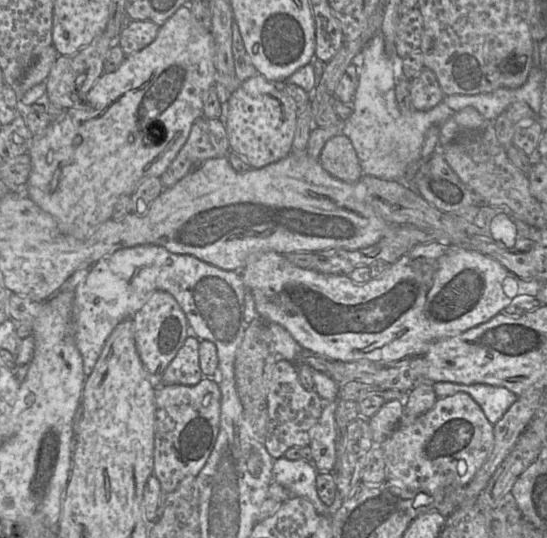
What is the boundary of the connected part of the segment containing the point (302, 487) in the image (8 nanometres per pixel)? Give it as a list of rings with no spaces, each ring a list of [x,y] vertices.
[[[285,457],[274,460],[273,481],[286,488],[291,496],[310,500],[319,514],[331,517],[330,507],[322,502],[317,493],[317,475],[313,460],[289,460]]]

